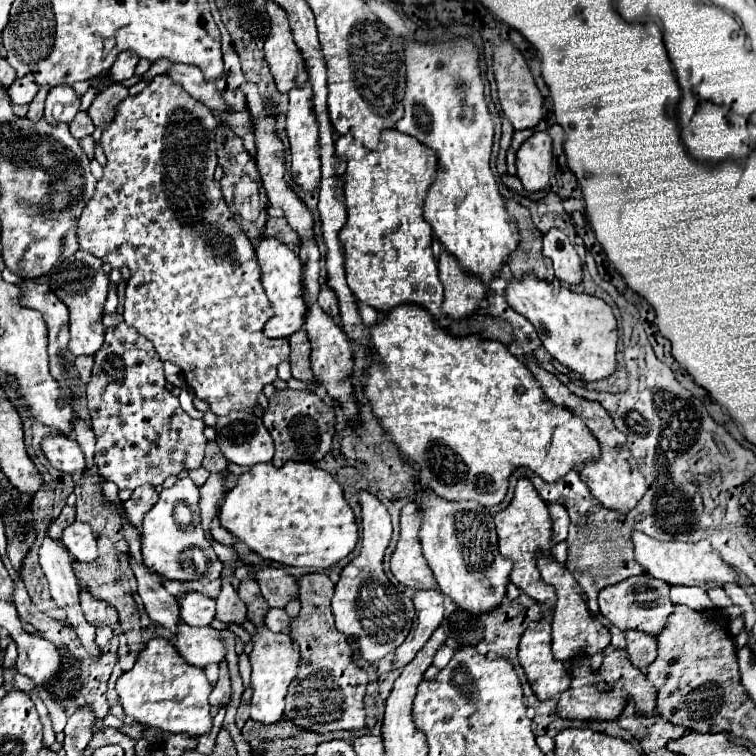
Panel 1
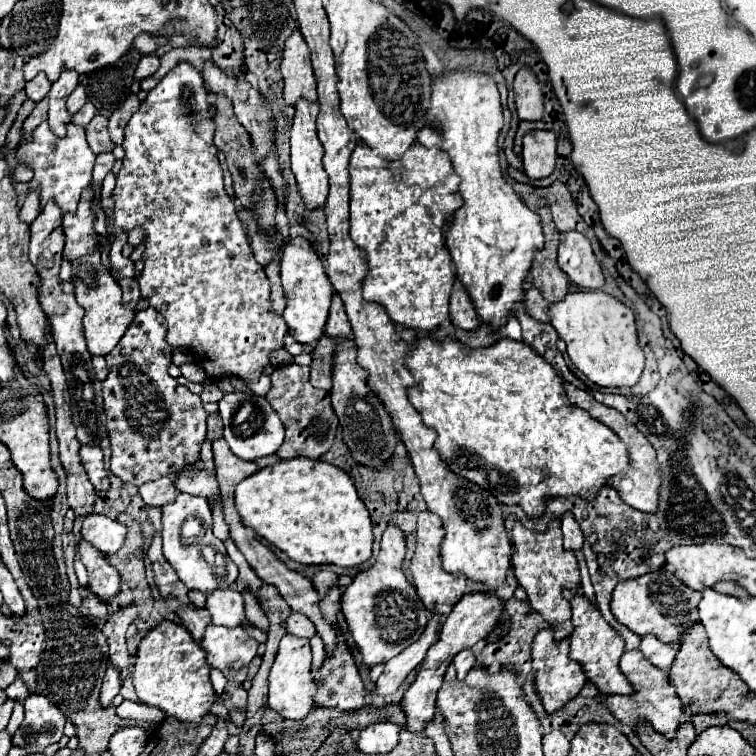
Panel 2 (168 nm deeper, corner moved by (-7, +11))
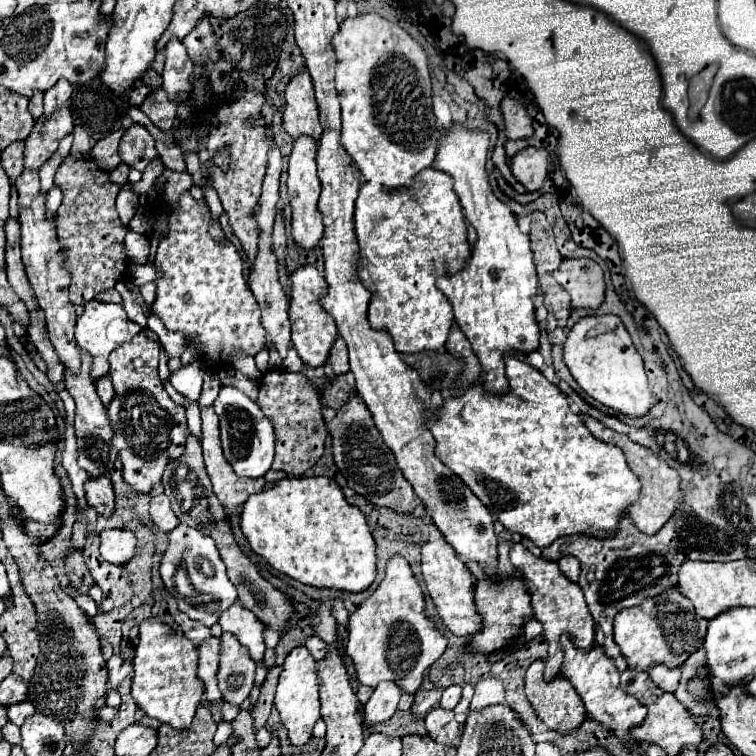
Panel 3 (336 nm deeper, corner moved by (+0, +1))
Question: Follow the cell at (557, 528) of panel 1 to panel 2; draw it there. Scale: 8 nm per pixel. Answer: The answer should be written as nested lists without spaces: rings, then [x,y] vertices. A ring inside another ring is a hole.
[[[566,514],[562,518],[562,536],[564,536],[564,548],[566,550],[582,550],[582,544],[584,544],[584,534],[580,532],[578,528],[578,522],[574,520],[572,514]]]

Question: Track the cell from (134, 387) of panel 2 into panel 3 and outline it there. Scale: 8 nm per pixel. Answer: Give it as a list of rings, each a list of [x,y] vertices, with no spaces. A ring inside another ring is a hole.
[[[141,330],[131,342],[119,346],[109,356],[109,376],[115,388],[115,396],[107,406],[107,414],[115,430],[113,448],[117,448],[123,464],[123,480],[131,490],[141,494],[149,494],[161,480],[167,464],[175,462],[185,452],[189,434],[185,408],[177,406],[169,398],[159,380],[159,352],[161,344]]]

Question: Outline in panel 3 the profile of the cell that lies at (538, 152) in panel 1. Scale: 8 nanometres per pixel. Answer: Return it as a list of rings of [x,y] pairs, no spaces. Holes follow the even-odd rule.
[[[527,146],[511,158],[513,176],[525,186],[525,190],[539,190],[547,178],[549,152],[545,148]]]

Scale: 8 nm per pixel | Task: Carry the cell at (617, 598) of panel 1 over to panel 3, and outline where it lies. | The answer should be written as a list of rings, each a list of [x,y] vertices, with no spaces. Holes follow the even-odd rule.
[[[677,588],[665,590],[665,594],[649,596],[649,598],[645,598],[643,606],[631,606],[629,610],[621,610],[613,620],[613,636],[615,636],[615,642],[621,648],[623,656],[627,658],[629,668],[645,670],[645,672],[649,668],[653,668],[655,664],[681,666],[693,652],[697,652],[703,646],[705,630],[707,630],[707,620],[701,620],[701,616],[695,614],[691,602]]]

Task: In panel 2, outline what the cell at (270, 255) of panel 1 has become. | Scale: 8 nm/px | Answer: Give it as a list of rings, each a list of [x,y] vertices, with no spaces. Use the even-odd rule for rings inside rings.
[[[290,238],[282,246],[282,260],[280,260],[280,276],[282,276],[282,286],[284,286],[284,296],[286,296],[286,310],[284,310],[284,320],[288,324],[288,330],[296,336],[298,342],[316,346],[320,336],[324,334],[326,322],[328,322],[328,312],[334,296],[334,288],[328,282],[324,274],[324,266],[316,252],[312,250],[310,242],[304,238]]]

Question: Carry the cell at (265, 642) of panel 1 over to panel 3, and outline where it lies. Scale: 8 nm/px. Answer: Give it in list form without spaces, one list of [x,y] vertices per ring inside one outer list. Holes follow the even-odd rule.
[[[293,648],[285,662],[283,670],[279,674],[277,692],[275,692],[275,708],[279,710],[281,722],[289,732],[289,740],[293,746],[303,746],[311,738],[313,724],[317,722],[319,714],[319,690],[317,690],[317,676],[315,676],[315,658],[303,648]]]

